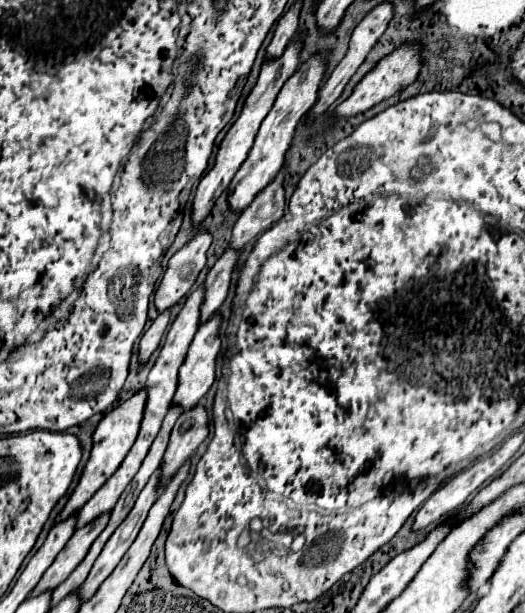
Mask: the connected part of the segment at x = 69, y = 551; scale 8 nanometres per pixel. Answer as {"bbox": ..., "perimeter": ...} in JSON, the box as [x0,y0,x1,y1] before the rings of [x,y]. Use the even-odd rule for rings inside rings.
{"bbox":[30,512,110,596],"perimeter":[[[110,512],[100,514],[100,518],[92,520],[92,524],[86,524],[84,528],[78,528],[74,532],[74,536],[68,540],[68,544],[64,546],[64,550],[56,556],[52,568],[48,568],[48,572],[44,574],[44,578],[38,582],[38,586],[34,588],[34,592],[30,596],[36,596],[38,592],[44,592],[44,588],[48,590],[48,588],[56,588],[58,584],[62,584],[66,580],[66,576],[70,576],[70,572],[84,560],[92,542],[106,528],[108,518],[110,518]]]}

